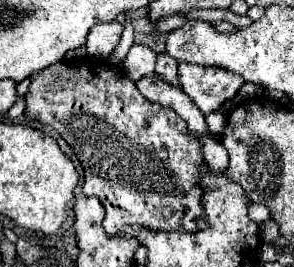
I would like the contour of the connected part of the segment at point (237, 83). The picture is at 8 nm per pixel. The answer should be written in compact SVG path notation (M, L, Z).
M188 62L178 64L178 80L182 90L200 108L202 114L216 112L220 106L234 98L244 80L222 68L194 66Z

